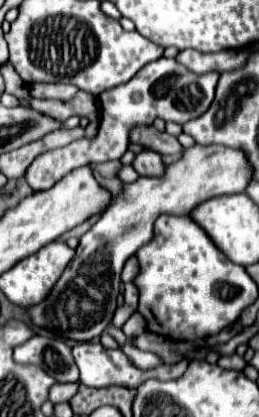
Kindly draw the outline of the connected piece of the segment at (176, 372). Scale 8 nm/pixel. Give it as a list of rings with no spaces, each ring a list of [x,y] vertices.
[[[87,341],[87,343],[77,343],[73,347],[73,359],[81,371],[81,377],[79,381],[87,387],[109,387],[109,385],[123,385],[123,387],[129,387],[129,389],[135,389],[139,387],[143,381],[147,379],[175,379],[175,377],[181,377],[189,365],[187,359],[175,363],[175,365],[159,365],[151,371],[141,371],[137,369],[129,359],[127,355],[121,351],[121,349],[105,349],[99,341]]]

